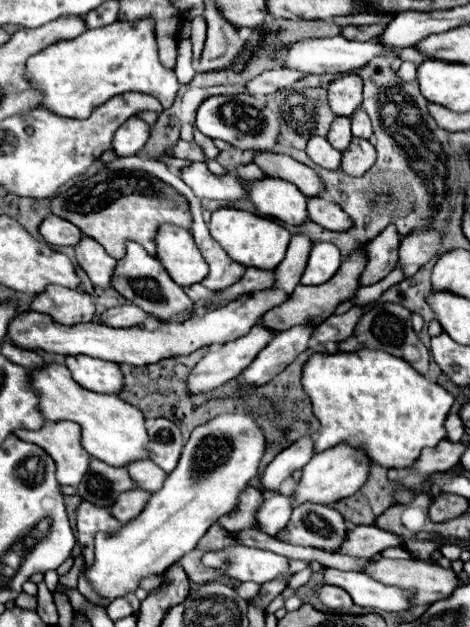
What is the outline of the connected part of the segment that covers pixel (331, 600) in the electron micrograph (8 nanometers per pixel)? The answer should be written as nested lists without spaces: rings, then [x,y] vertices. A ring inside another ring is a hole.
[[[321,586],[315,592],[315,596],[329,610],[347,610],[347,608],[351,608],[351,596],[339,586]]]

